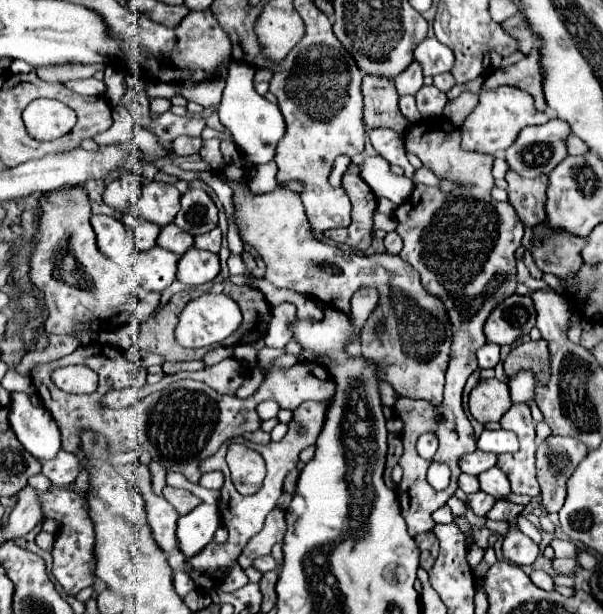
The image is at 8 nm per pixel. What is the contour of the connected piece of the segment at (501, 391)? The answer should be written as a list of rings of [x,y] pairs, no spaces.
[[[497,379],[479,381],[469,395],[469,411],[479,423],[499,421],[511,405],[507,383]]]

